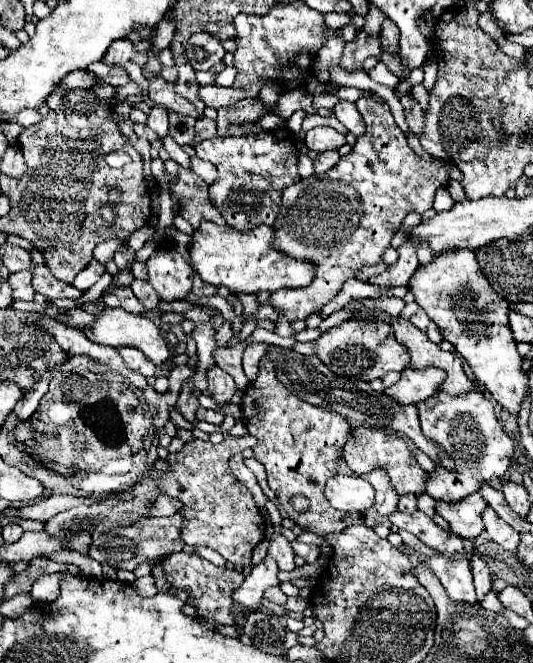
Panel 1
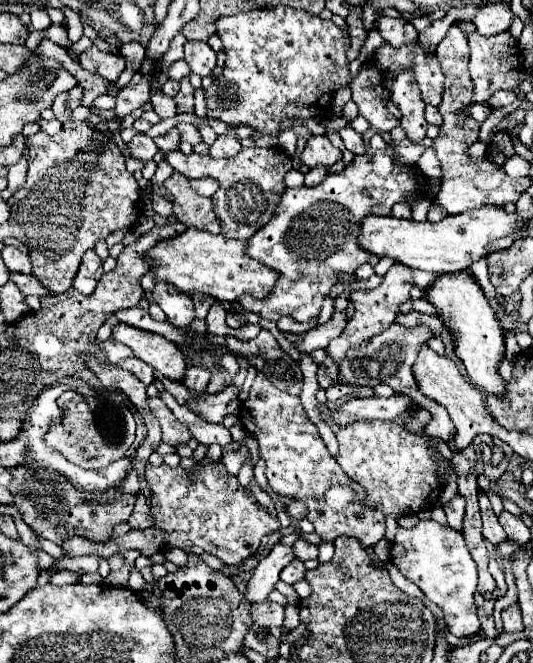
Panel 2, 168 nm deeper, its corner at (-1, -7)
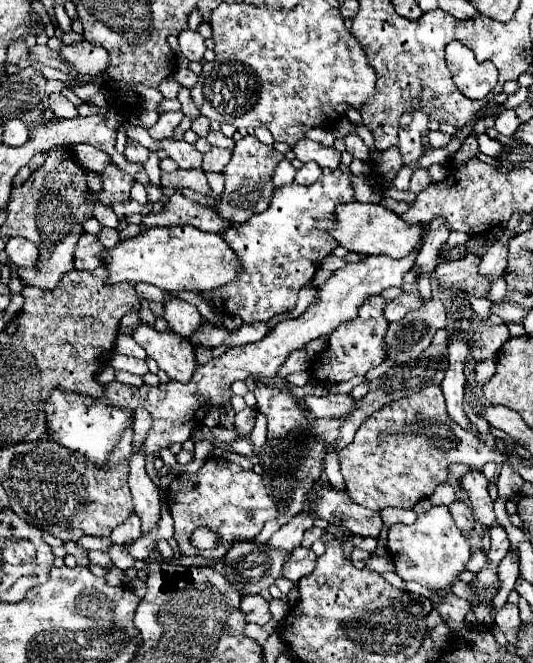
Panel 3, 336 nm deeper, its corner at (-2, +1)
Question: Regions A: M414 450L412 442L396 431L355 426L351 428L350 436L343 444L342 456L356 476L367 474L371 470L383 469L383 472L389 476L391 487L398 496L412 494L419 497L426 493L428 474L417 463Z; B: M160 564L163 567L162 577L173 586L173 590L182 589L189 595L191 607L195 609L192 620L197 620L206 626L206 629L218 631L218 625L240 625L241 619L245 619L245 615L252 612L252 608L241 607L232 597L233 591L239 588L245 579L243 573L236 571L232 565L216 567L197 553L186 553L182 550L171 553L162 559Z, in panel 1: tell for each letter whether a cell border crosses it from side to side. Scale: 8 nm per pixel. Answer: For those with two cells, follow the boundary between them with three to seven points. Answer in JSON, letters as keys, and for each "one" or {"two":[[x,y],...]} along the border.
{"A":"one","B":"one"}

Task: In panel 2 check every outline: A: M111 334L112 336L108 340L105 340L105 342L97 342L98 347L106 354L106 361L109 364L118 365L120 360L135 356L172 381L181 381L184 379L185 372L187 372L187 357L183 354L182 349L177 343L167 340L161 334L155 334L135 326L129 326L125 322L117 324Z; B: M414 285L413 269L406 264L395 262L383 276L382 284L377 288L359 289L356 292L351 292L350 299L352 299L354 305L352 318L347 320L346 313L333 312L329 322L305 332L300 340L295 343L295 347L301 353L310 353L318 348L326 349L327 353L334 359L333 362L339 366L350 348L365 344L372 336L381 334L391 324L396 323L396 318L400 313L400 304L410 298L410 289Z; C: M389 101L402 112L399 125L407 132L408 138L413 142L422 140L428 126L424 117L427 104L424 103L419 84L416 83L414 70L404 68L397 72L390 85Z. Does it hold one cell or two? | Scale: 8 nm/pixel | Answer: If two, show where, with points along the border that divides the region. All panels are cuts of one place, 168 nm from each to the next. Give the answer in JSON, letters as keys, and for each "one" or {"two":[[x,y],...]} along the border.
{"A":{"two":[[110,337],[115,341],[123,343],[134,355]]},"B":{"two":[[348,320],[340,333],[324,348]]},"C":"one"}

